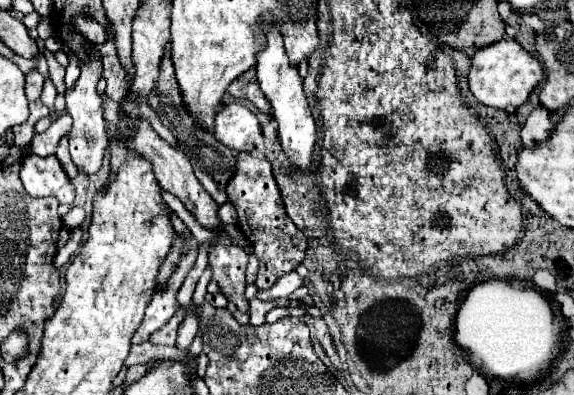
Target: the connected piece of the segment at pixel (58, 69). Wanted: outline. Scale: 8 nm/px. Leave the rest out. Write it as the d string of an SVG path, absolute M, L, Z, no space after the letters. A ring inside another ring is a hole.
M44 50L44 58L48 60L48 68L50 68L50 80L54 82L54 86L58 88L58 92L60 94L64 94L66 92L66 86L64 86L64 68L58 64L58 60L54 58L54 52L50 52L50 50Z

